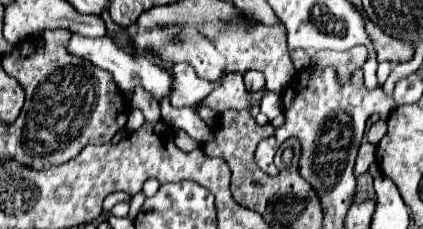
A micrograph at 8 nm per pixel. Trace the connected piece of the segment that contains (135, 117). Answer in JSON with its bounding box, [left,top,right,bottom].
[126,107,145,133]

